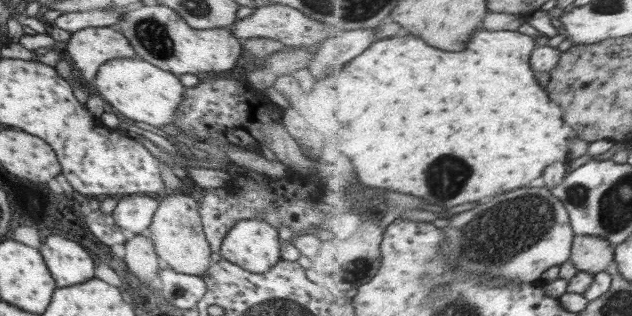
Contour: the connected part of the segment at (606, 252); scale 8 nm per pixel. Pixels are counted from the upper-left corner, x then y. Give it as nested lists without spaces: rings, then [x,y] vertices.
[[[575,235],[570,260],[579,271],[597,274],[614,267],[615,255],[616,247],[605,238]]]

